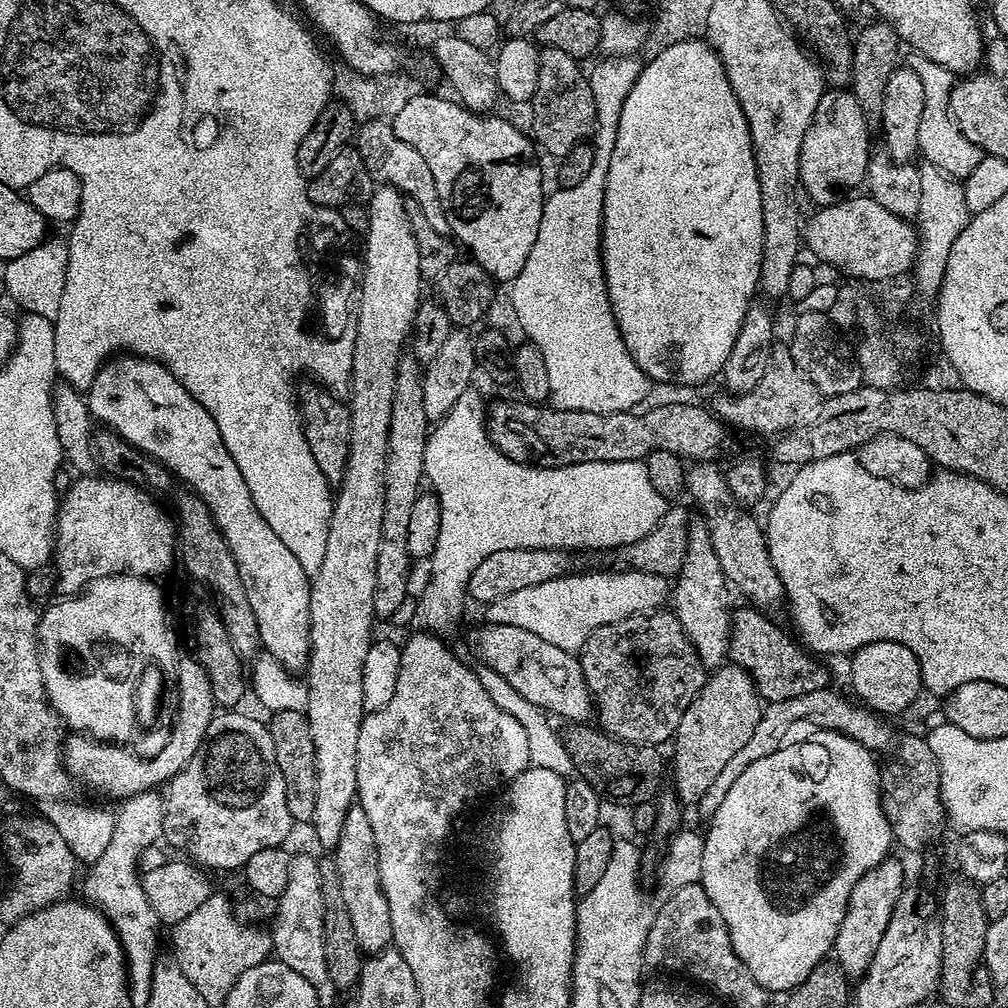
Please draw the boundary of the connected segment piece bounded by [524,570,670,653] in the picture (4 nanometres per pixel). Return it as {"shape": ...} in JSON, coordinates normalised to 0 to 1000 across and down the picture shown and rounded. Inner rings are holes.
{"shape":[[[618,566],[567,569],[567,611],[528,611],[520,619],[534,633],[542,633],[546,641],[570,648],[593,621],[617,617],[622,611],[647,609],[660,602],[659,594],[662,596],[665,591],[665,579],[660,572],[647,567]]]}

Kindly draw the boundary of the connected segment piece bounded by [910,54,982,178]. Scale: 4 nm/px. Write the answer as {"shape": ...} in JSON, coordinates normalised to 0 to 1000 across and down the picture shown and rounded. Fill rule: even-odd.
{"shape":[[[912,54],[906,55],[903,66],[915,77],[915,89],[917,90],[917,108],[915,109],[915,121],[911,129],[911,151],[920,162],[933,167],[940,175],[957,177],[970,165],[974,156],[974,148],[963,136],[953,130],[942,110],[942,96],[946,86],[945,72],[939,67],[931,65],[923,58]]]}

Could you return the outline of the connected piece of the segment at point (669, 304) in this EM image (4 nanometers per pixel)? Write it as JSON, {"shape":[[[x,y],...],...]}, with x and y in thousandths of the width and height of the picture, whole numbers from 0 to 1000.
{"shape":[[[689,38],[670,39],[666,43],[660,43],[654,50],[656,50],[656,52],[653,53],[644,63],[636,66],[635,75],[629,81],[625,93],[621,93],[619,104],[617,105],[617,113],[613,117],[611,140],[609,141],[609,149],[605,153],[605,169],[601,173],[599,227],[595,230],[595,253],[599,259],[599,279],[603,285],[603,299],[611,313],[615,334],[621,339],[621,347],[625,347],[629,359],[633,359],[633,363],[638,367],[639,372],[647,379],[651,379],[651,377],[672,377],[675,381],[694,381],[697,377],[704,376],[709,369],[711,372],[711,370],[717,366],[720,355],[724,355],[724,347],[728,347],[728,335],[732,335],[732,327],[736,327],[736,315],[740,315],[740,308],[748,300],[746,289],[749,291],[754,284],[754,265],[758,259],[758,221],[756,220],[755,212],[756,192],[754,191],[754,182],[752,181],[752,173],[750,172],[750,158],[748,157],[742,122],[736,113],[736,105],[732,101],[732,97],[720,77],[720,69],[716,65],[714,56],[710,52],[710,49],[697,39]]]}

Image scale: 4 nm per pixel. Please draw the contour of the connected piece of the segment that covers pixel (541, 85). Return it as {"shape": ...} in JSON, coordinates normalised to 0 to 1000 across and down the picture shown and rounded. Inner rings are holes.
{"shape":[[[540,46],[536,48],[534,58],[534,85],[528,94],[526,106],[528,106],[528,127],[532,130],[530,139],[537,148],[540,147],[551,157],[558,157],[563,152],[564,143],[571,136],[578,135],[579,131],[588,134],[591,126],[591,106],[589,105],[589,93],[585,85],[580,86],[583,80],[580,68],[575,68],[574,59],[571,56],[562,54],[562,50],[551,46]]]}

